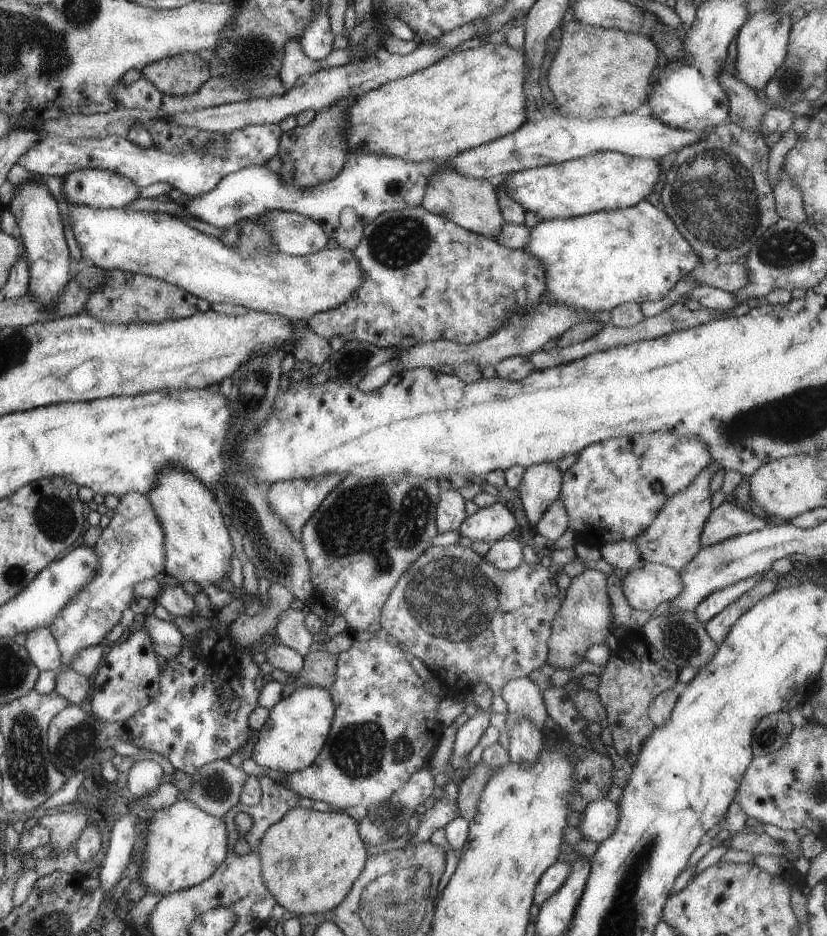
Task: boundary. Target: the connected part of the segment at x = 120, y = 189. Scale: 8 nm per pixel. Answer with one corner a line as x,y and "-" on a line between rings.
80,169
63,177
63,198
67,204
86,205
95,209
125,207
139,197
139,187
125,176
106,169

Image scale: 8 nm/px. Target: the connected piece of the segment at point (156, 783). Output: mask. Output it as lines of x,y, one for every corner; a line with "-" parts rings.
153,760
136,761
127,774
126,787
133,798
147,797
162,784
162,770

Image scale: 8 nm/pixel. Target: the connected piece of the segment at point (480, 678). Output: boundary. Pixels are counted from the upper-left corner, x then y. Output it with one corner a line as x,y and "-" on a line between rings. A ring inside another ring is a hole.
457,543
453,545
431,545
417,558
417,561
414,561
409,568
407,568
407,571
397,580
397,583
394,584
387,601
381,608
379,625
380,628
387,633
391,642
397,644
408,653
409,656
423,662
433,678
451,693
452,699
456,697
462,699
465,693
469,693
471,689
479,683
486,684
488,688
491,688
491,690
495,692
495,696
497,696
499,688
511,680
527,677
532,671
541,669
542,667
548,671
552,669
546,662
548,660
546,643
552,630
553,618
555,618
555,614
560,608
557,595
558,588
553,574
550,574
547,568
542,566
539,562
533,562
533,564
530,563
528,565
523,560
522,564
517,566
517,569
501,571
490,566
484,560
484,556
478,556
471,548
463,548
463,546
459,546

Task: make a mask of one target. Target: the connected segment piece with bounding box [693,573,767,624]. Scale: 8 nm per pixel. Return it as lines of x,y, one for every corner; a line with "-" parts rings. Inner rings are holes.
756,573
751,577
746,577
734,584
711,592
693,610
697,621
703,624
707,623
715,614
724,610
725,606
728,606
734,599
740,598
741,594
753,588
757,582
766,576
766,573

